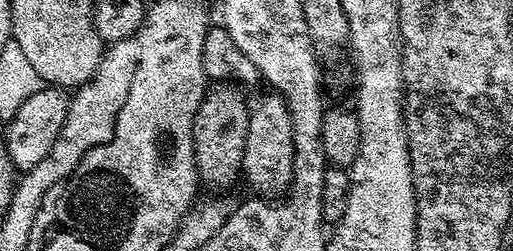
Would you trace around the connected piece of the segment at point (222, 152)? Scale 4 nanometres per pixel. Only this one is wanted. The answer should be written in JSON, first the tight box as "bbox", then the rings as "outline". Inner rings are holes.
{"bbox":[193,83,249,189],"outline":[[[219,83],[208,88],[203,94],[201,107],[197,107],[197,115],[193,115],[193,151],[195,152],[195,170],[199,172],[199,180],[211,189],[227,189],[235,180],[240,180],[245,155],[245,143],[249,135],[249,101],[243,98],[238,84]]]}

